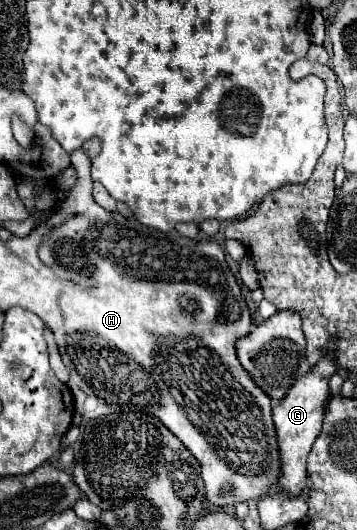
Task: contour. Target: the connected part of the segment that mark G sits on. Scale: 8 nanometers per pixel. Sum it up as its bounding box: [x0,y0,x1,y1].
[272,355,336,497]

